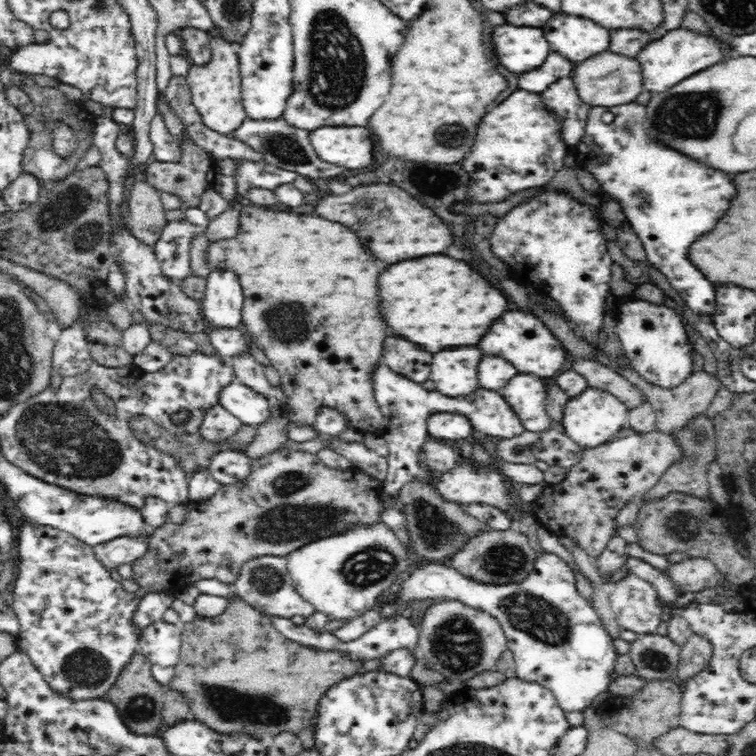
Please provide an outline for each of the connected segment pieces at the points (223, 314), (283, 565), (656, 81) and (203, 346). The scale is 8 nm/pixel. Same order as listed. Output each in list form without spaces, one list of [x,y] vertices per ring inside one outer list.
[[[224,270],[212,271],[207,277],[204,297],[200,300],[208,331],[241,329],[243,302],[244,295],[236,275]]]
[[[262,555],[248,560],[239,569],[236,581],[228,585],[232,595],[243,599],[246,603],[262,610],[264,614],[274,619],[294,618],[294,616],[307,616],[315,612],[315,607],[298,595],[294,580],[288,571],[286,556]]]
[[[670,29],[664,36],[651,40],[638,52],[636,56],[642,68],[642,86],[643,91],[648,92],[665,92],[673,88],[672,84],[678,84],[680,80],[688,78],[690,74],[696,74],[700,70],[704,70],[706,66],[712,66],[716,62],[720,62],[722,50],[716,42],[712,42],[710,38],[704,36],[694,36],[684,29]]]
[[[130,306],[130,325],[142,325],[148,329],[150,339],[154,343],[167,348],[173,355],[189,356],[192,352],[215,352],[208,332],[187,333],[167,327],[162,323],[148,320],[139,308]]]

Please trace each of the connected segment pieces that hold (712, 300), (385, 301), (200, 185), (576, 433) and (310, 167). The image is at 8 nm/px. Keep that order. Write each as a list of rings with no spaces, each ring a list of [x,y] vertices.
[[[626,103],[590,108],[582,138],[572,149],[577,166],[586,168],[602,188],[600,198],[618,203],[623,223],[642,243],[646,260],[666,276],[670,286],[698,316],[714,320],[717,298],[710,284],[688,260],[688,246],[714,228],[734,196],[728,176],[710,172],[694,160],[650,141],[644,135],[644,105]]]
[[[442,254],[388,266],[378,276],[378,302],[380,318],[390,332],[428,352],[476,344],[490,320],[496,320],[506,310],[504,296],[498,290],[490,290],[480,274],[466,262]]]
[[[189,139],[180,147],[183,151],[180,162],[150,162],[145,169],[146,180],[158,191],[177,195],[190,207],[197,207],[199,196],[208,186],[212,158]]]
[[[588,386],[569,398],[562,412],[559,429],[579,447],[591,449],[612,440],[619,430],[628,426],[628,420],[629,406],[606,390]]]
[[[247,119],[229,136],[244,143],[252,151],[260,153],[260,157],[264,161],[270,162],[272,166],[285,171],[296,172],[306,178],[330,178],[330,176],[336,176],[342,172],[342,168],[338,168],[334,164],[326,164],[316,156],[312,144],[310,144],[308,131],[290,126],[281,119],[264,120],[264,122]]]

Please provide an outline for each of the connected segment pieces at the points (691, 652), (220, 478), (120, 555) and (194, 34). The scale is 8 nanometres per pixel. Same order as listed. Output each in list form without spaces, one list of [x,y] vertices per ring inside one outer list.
[[[693,633],[686,644],[681,645],[681,661],[678,677],[686,680],[705,670],[710,664],[713,646],[708,636]]]
[[[231,449],[222,450],[208,458],[209,471],[221,485],[234,484],[248,476],[251,461],[253,460],[244,452]]]
[[[147,534],[125,535],[93,548],[98,560],[110,572],[118,564],[129,564],[141,557],[147,550]]]
[[[184,26],[180,30],[182,53],[191,65],[204,65],[211,56],[211,34],[195,26]]]

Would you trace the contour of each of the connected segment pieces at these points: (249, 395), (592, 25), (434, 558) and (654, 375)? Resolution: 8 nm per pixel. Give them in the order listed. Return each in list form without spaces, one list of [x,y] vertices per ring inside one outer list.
[[[234,382],[226,386],[219,396],[219,402],[244,424],[258,426],[270,420],[270,408],[274,402],[251,388]]]
[[[560,12],[556,16],[552,16],[546,24],[540,26],[546,42],[550,46],[552,52],[558,52],[560,56],[566,56],[566,60],[570,62],[580,62],[586,60],[598,52],[604,52],[608,48],[608,40],[610,40],[608,29],[598,26],[594,21],[583,19],[572,13]]]
[[[418,478],[406,482],[396,493],[396,498],[400,498],[415,554],[428,562],[444,562],[471,537],[487,529],[482,522],[469,515],[466,508],[442,499],[432,486],[419,481]]]
[[[623,298],[618,306],[618,337],[622,341],[628,366],[656,386],[671,389],[680,386],[692,371],[693,348],[681,313],[672,304],[654,305],[642,300]]]

